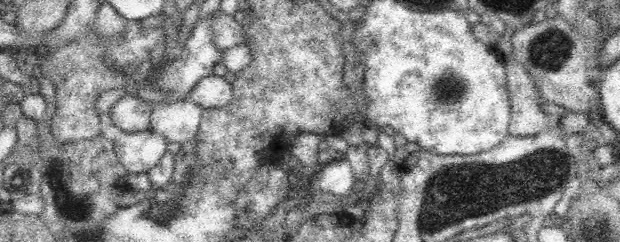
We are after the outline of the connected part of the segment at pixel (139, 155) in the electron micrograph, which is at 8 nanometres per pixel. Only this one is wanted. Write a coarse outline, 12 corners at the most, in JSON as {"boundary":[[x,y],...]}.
{"boundary":[[108,87],[96,101],[102,137],[128,173],[148,173],[168,141],[150,129],[126,133],[106,115]]}

